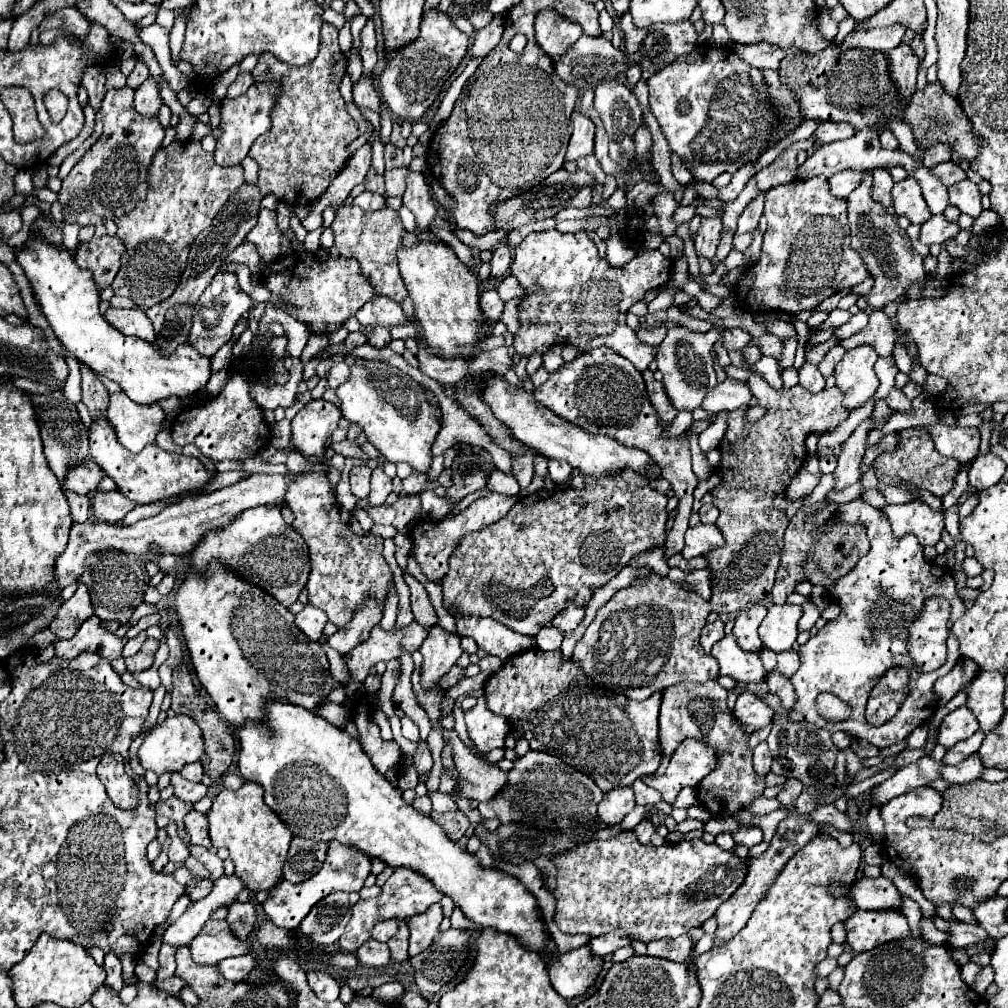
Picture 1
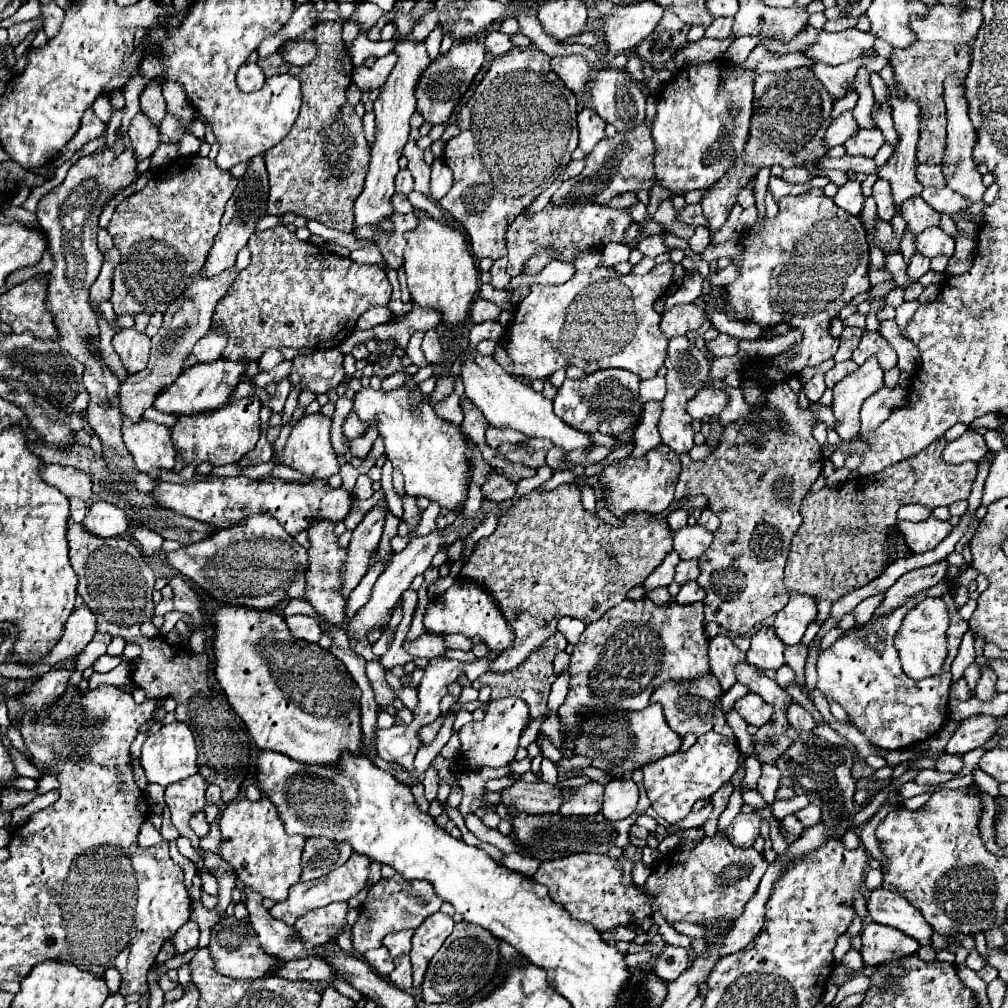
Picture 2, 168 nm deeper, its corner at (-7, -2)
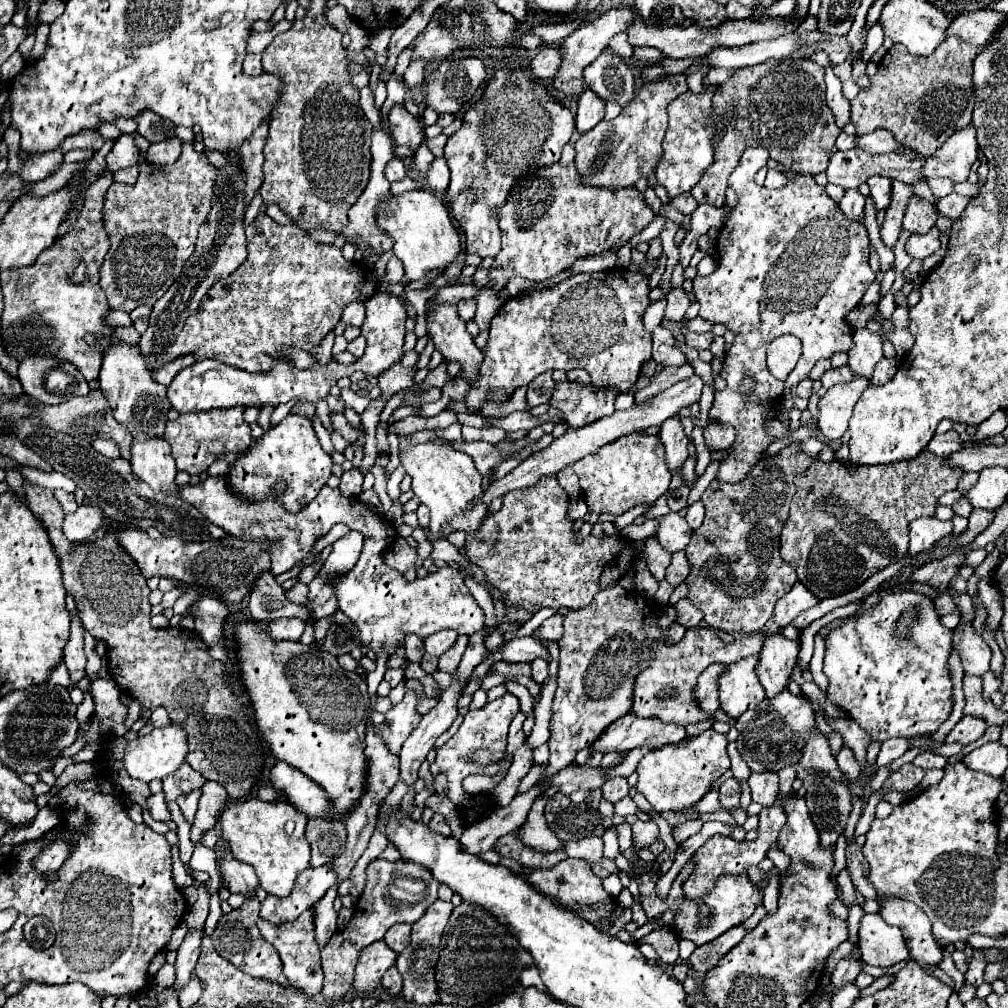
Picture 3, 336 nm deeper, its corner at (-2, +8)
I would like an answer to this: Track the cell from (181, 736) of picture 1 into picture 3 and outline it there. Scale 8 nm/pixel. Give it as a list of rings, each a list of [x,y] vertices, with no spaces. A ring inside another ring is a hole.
[[[170,722],[168,726],[154,728],[150,734],[132,740],[124,750],[124,766],[132,778],[150,782],[154,778],[164,778],[168,774],[174,774],[186,760],[186,754],[188,754],[188,734],[178,724]]]

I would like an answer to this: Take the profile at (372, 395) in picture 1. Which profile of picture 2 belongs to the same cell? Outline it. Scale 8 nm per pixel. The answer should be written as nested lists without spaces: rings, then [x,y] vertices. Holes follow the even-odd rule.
[[[363,388],[361,392],[357,392],[357,396],[353,400],[353,410],[367,424],[377,422],[379,436],[385,442],[385,454],[389,456],[393,468],[397,468],[405,476],[405,492],[409,496],[425,496],[431,502],[437,502],[441,508],[455,510],[455,512],[463,510],[465,500],[467,500],[467,490],[469,490],[469,476],[467,476],[469,464],[467,464],[467,456],[465,456],[467,444],[465,444],[463,434],[459,432],[459,426],[439,418],[435,414],[435,410],[423,400],[423,394],[419,390],[397,388],[397,390],[383,394],[383,390],[375,392],[371,388]]]

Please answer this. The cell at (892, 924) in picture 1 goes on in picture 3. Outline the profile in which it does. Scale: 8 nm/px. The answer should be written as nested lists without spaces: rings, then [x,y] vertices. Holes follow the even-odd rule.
[[[864,914],[858,936],[858,950],[866,964],[886,968],[908,958],[908,944],[902,930],[888,926],[878,914]]]

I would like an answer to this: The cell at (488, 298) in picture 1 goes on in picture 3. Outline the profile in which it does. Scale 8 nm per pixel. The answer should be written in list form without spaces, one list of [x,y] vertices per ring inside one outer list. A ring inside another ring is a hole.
[[[460,300],[458,302],[458,314],[460,314],[460,318],[464,320],[464,322],[468,322],[468,320],[472,320],[474,318],[474,312],[476,312],[476,300]]]

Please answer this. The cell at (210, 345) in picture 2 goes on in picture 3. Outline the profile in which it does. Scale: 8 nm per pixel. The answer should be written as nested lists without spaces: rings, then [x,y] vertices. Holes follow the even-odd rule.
[[[184,354],[184,356],[178,356],[178,358],[174,358],[174,360],[170,360],[168,364],[164,364],[158,372],[154,372],[152,374],[152,378],[156,380],[156,382],[160,382],[160,384],[164,384],[164,386],[168,386],[170,382],[172,382],[172,378],[182,370],[182,368],[186,368],[186,366],[192,366],[196,362],[196,358],[192,356],[192,354]]]

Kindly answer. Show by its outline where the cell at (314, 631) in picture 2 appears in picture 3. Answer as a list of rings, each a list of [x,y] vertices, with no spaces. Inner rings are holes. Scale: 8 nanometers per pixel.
[[[278,618],[266,624],[266,630],[276,640],[300,640],[306,622],[300,618]]]

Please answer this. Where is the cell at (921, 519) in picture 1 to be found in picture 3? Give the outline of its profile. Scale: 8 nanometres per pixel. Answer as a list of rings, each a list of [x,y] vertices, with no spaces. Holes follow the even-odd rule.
[[[934,516],[916,518],[910,522],[910,556],[928,552],[940,538],[952,532],[952,522],[940,522]]]

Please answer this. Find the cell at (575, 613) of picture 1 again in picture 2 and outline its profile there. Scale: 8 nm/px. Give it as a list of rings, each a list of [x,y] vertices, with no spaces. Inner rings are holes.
[[[563,618],[563,620],[559,620],[559,630],[565,634],[569,644],[575,644],[579,640],[581,632],[585,630],[585,624],[577,618]]]

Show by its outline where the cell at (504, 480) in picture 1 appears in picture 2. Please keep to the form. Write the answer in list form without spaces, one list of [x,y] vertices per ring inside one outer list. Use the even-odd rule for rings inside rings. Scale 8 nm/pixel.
[[[495,470],[491,472],[489,480],[483,484],[481,488],[489,500],[493,502],[503,502],[503,500],[509,500],[515,496],[515,484],[511,480],[507,480],[505,476],[497,474]]]

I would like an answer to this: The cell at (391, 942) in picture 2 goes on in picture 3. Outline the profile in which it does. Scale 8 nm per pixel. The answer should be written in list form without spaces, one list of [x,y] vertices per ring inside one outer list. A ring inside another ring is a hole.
[[[396,924],[396,926],[392,926],[392,928],[386,932],[384,942],[386,942],[396,954],[400,954],[400,952],[408,946],[408,942],[410,942],[410,924]]]

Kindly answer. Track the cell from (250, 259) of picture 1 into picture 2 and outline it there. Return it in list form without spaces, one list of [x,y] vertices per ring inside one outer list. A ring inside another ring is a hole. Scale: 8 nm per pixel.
[[[279,224],[265,232],[255,232],[249,238],[251,264],[239,272],[237,280],[229,288],[229,294],[219,300],[213,312],[213,328],[229,332],[229,344],[225,346],[223,360],[229,362],[257,362],[267,348],[337,348],[353,330],[357,318],[373,308],[387,306],[391,300],[391,284],[381,266],[357,264],[351,258],[341,258],[321,246],[299,242],[287,226]]]

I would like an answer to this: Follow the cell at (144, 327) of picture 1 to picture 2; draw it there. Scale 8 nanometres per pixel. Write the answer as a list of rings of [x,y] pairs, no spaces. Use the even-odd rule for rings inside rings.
[[[123,328],[113,336],[111,344],[119,354],[127,374],[135,374],[145,368],[149,358],[149,348],[151,348],[151,342],[145,336],[145,332],[139,334],[135,328]]]

